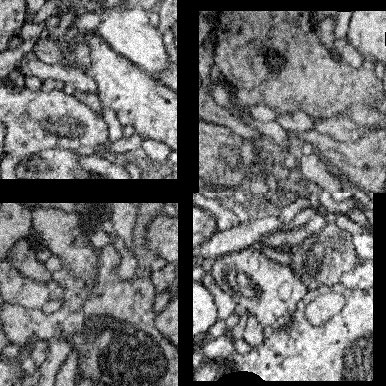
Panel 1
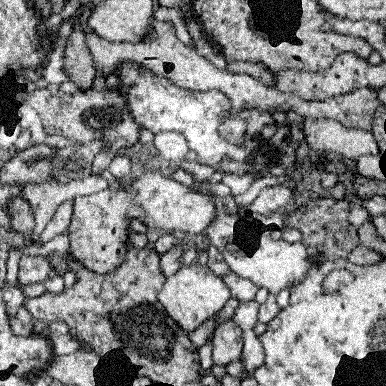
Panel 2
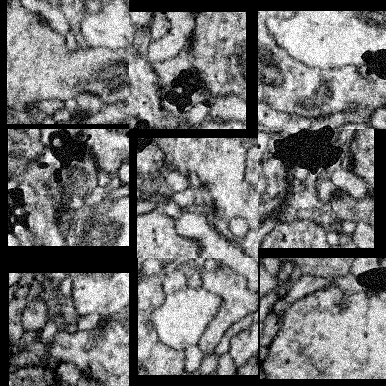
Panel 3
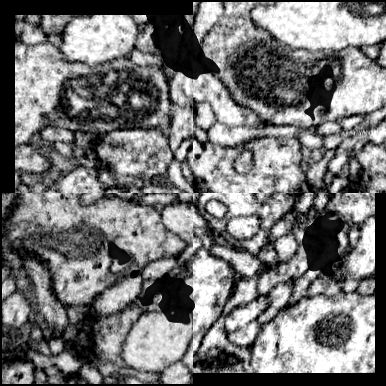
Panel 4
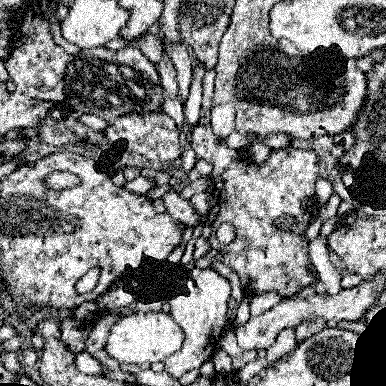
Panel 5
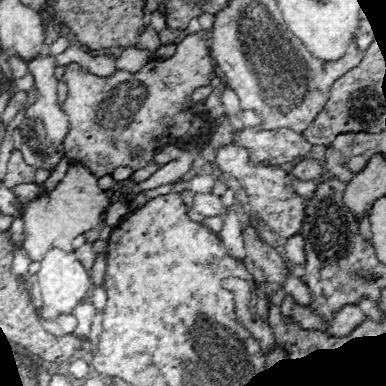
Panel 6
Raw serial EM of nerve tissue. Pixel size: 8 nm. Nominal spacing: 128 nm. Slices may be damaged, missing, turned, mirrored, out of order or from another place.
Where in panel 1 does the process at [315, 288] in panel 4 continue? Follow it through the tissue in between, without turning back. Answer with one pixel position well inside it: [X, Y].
[361, 278]

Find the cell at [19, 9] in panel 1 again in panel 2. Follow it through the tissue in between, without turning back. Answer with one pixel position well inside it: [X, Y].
[16, 39]

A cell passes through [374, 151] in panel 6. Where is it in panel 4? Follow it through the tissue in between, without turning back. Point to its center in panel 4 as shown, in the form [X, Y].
[186, 89]

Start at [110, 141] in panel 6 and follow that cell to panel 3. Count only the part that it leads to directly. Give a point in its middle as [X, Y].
[219, 161]

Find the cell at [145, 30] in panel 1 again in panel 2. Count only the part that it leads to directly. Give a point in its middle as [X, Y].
[117, 18]

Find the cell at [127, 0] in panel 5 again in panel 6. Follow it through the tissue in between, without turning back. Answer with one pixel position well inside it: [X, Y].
[374, 181]

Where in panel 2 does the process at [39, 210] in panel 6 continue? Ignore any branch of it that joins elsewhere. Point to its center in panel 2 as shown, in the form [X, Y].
[246, 291]

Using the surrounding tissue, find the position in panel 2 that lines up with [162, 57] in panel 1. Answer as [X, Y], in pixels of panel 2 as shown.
[172, 48]

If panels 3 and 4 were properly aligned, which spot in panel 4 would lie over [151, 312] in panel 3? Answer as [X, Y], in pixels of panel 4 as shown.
[140, 324]

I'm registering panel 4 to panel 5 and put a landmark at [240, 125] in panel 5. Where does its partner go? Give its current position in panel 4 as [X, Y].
[221, 127]

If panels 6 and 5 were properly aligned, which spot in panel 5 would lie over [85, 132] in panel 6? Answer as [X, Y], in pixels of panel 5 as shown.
[257, 278]

